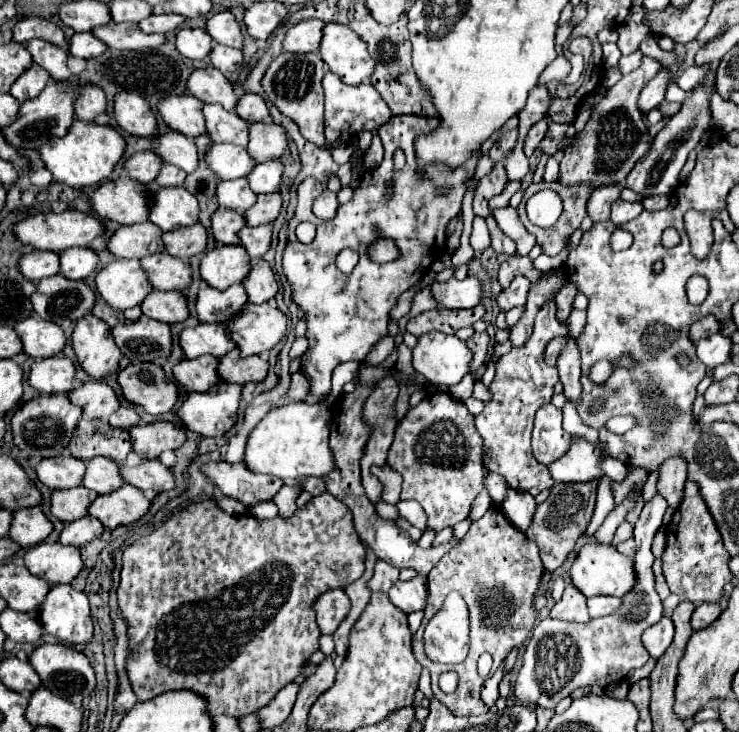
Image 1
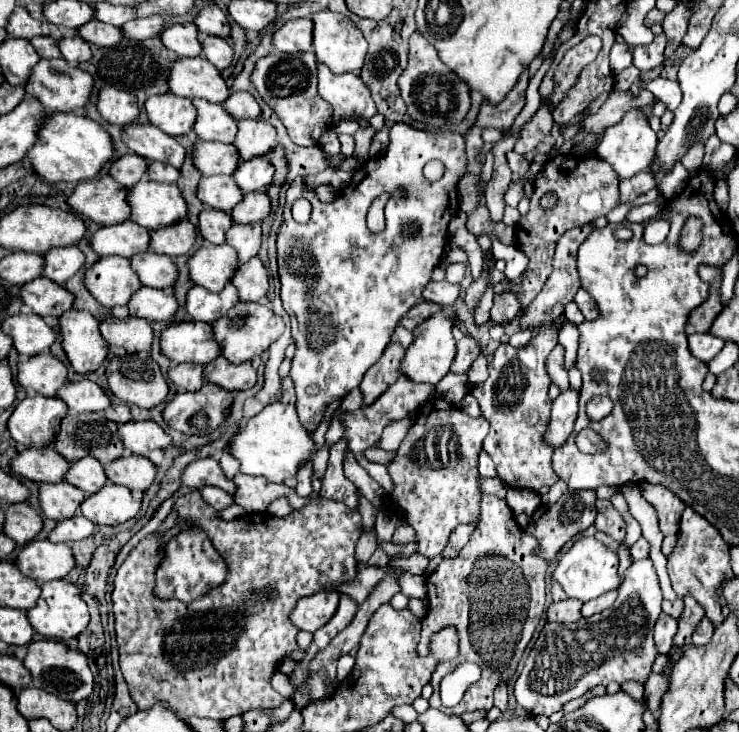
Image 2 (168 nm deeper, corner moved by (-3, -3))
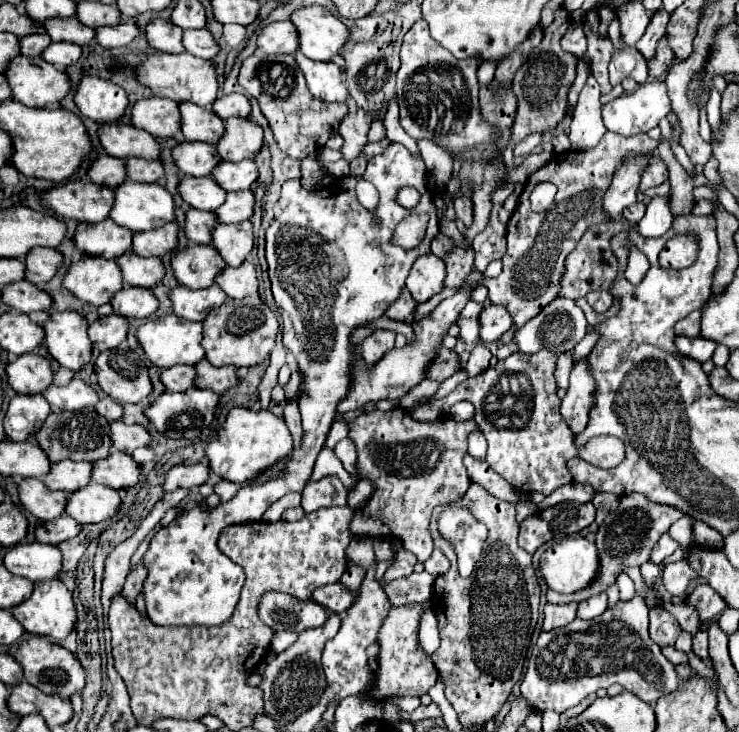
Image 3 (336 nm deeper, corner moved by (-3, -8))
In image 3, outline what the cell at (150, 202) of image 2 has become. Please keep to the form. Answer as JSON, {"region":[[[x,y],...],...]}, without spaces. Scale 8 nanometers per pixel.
{"region":[[[126,180],[116,188],[110,218],[132,232],[154,230],[174,222],[174,200],[162,184],[138,184]]]}

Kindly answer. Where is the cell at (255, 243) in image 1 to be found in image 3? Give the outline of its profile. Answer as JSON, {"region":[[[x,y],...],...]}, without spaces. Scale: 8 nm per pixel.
{"region":[[[246,220],[242,224],[218,224],[212,246],[222,254],[228,266],[238,268],[238,264],[242,264],[254,248],[252,222]]]}

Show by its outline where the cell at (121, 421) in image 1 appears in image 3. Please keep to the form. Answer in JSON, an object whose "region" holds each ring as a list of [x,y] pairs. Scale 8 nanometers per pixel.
{"region":[[[100,398],[100,402],[96,404],[96,412],[100,416],[104,416],[106,420],[110,422],[116,422],[116,420],[122,420],[122,406],[118,402],[114,402],[112,398]]]}

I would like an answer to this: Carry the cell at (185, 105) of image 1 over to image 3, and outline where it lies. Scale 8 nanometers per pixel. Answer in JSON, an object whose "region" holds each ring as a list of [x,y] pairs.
{"region":[[[158,96],[140,100],[132,108],[132,124],[136,128],[152,132],[156,138],[172,138],[182,126],[178,102]]]}

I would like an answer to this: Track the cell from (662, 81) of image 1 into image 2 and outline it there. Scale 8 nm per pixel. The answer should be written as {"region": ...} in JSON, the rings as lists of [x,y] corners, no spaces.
{"region":[[[630,109],[618,125],[604,129],[602,141],[596,147],[596,155],[602,157],[604,161],[608,161],[614,167],[614,171],[618,173],[618,179],[622,181],[622,179],[630,179],[638,171],[644,171],[650,167],[650,159],[654,159],[656,145],[658,145],[658,137],[650,129],[646,115],[642,115],[642,111],[638,111],[638,109]]]}

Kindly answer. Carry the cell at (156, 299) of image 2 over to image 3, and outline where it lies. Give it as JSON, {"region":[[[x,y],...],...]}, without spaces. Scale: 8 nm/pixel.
{"region":[[[124,288],[110,304],[114,306],[116,314],[126,318],[148,318],[160,306],[158,298],[148,288]]]}

